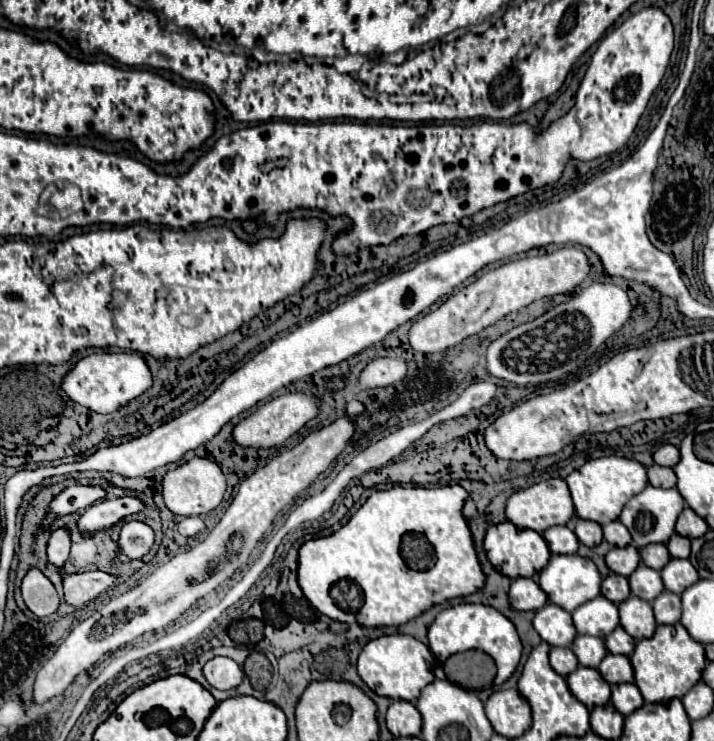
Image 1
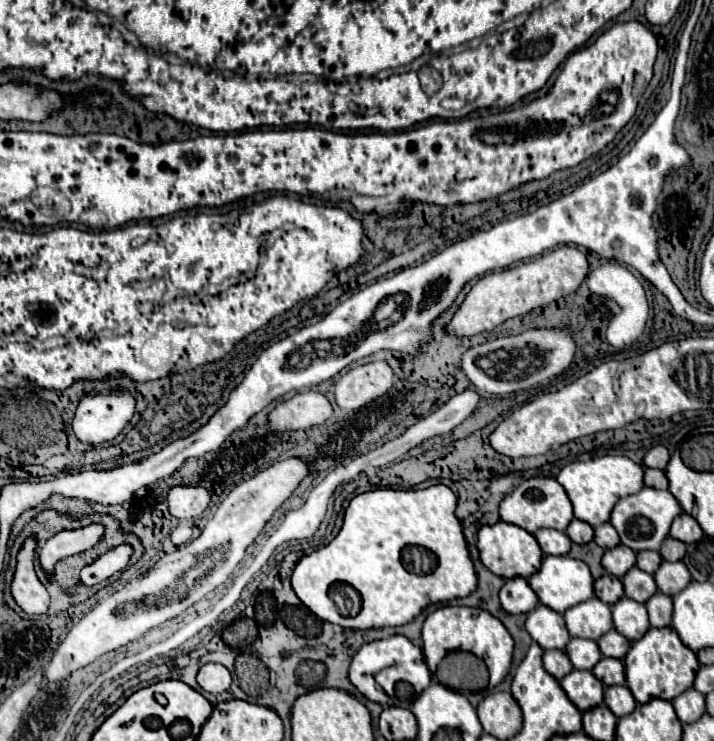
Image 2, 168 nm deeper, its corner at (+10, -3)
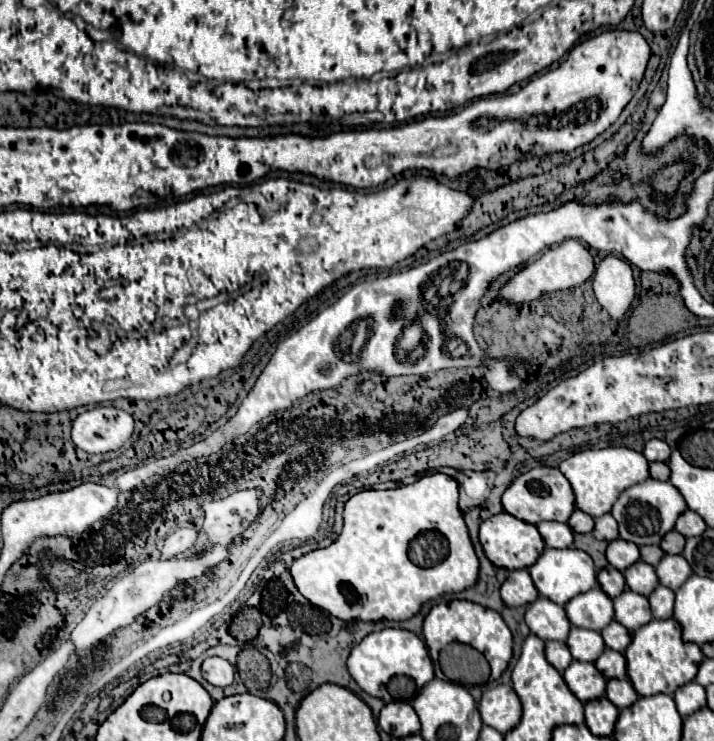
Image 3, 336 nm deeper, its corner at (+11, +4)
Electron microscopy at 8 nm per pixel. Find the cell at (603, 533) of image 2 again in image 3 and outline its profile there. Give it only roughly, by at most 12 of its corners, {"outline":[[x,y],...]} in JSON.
{"outline":[[612,514],[594,518],[594,536],[610,542],[618,538]]}

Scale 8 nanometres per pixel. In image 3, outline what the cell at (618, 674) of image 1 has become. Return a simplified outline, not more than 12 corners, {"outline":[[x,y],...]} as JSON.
{"outline":[[604,650],[594,666],[606,678],[626,678],[624,654]]}

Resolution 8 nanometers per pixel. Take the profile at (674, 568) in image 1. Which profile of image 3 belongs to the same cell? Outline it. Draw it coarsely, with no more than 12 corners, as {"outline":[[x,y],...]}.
{"outline":[[682,554],[656,566],[660,584],[678,590],[692,570]]}

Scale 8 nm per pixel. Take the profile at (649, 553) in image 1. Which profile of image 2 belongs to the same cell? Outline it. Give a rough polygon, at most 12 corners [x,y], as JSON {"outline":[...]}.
{"outline":[[657,551],[637,553],[637,567],[655,573],[663,557]]}

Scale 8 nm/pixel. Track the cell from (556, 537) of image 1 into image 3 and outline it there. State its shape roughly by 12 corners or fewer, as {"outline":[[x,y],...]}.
{"outline":[[540,522],[550,548],[570,548],[572,530],[562,522]]}

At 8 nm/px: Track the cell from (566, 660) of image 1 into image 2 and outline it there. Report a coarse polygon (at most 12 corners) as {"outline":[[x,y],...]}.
{"outline":[[545,651],[543,667],[561,681],[573,671],[565,651]]}

